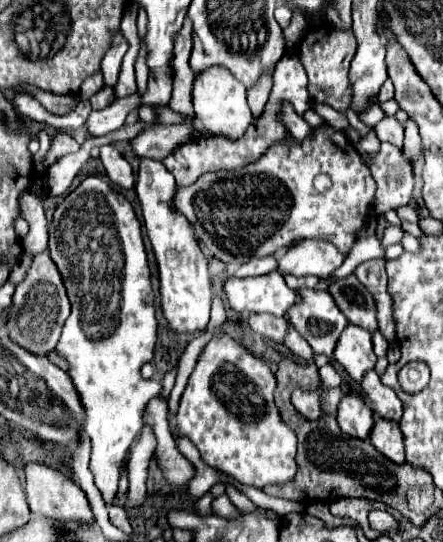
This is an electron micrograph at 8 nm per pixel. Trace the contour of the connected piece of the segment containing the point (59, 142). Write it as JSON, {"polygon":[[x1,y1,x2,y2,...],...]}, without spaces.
{"polygon":[[57,133,51,139,47,155,43,157,45,169,49,169,53,163,57,163,63,155,69,155,69,153,75,153,75,151,79,151,79,143,71,135,67,135,67,133]]}

